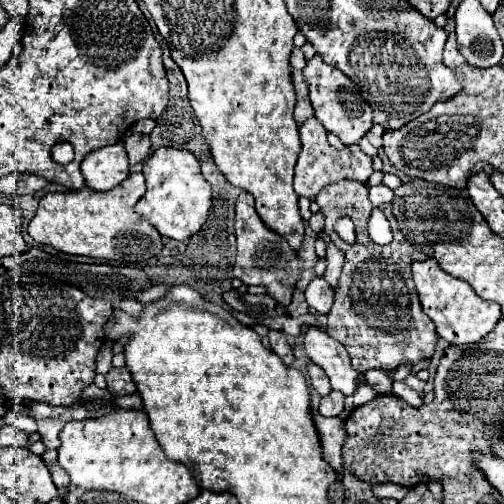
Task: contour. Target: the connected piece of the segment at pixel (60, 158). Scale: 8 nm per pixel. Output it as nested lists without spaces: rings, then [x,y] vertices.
[[[60,141],[52,147],[51,154],[54,161],[61,165],[68,164],[74,159],[74,149],[72,145],[65,141]]]

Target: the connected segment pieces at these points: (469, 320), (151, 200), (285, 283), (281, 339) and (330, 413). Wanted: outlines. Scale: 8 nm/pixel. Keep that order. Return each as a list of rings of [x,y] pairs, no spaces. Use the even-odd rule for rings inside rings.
[[[436,259],[414,261],[412,277],[414,277],[414,285],[424,313],[434,321],[436,333],[452,345],[466,345],[466,343],[480,341],[496,327],[498,319],[502,317],[498,303],[478,297],[468,283],[444,273],[440,265],[436,265]]]
[[[160,147],[144,161],[142,173],[146,177],[146,193],[136,203],[136,213],[148,219],[162,233],[162,237],[176,241],[192,237],[206,221],[212,203],[212,189],[200,173],[198,159],[186,149]]]
[[[242,193],[236,199],[236,265],[234,265],[234,275],[238,275],[242,281],[252,281],[252,285],[266,285],[270,297],[274,297],[280,305],[288,307],[292,299],[292,285],[296,285],[302,261],[298,259],[296,251],[290,249],[290,245],[284,241],[284,237],[272,233],[266,229],[254,211],[254,197],[250,193]],[[268,265],[268,267],[260,267]]]
[[[270,331],[268,337],[270,337],[272,351],[282,359],[282,363],[284,363],[284,365],[292,365],[292,361],[294,361],[294,353],[292,353],[292,347],[290,347],[286,335],[280,333],[280,331]]]
[[[332,391],[330,395],[322,397],[318,411],[324,417],[336,417],[342,413],[342,409],[344,409],[344,395],[340,391]]]

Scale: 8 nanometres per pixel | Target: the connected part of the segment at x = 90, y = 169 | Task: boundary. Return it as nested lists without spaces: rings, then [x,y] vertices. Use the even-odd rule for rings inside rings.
[[[116,143],[88,153],[82,161],[82,175],[86,179],[86,187],[94,191],[110,191],[130,175],[128,167],[124,145]]]

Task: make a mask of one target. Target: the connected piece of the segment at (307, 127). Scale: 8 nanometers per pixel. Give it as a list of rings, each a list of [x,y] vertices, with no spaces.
[[[308,117],[308,121],[300,123],[300,141],[302,141],[302,151],[298,155],[296,163],[296,175],[294,175],[294,191],[302,197],[314,199],[324,187],[342,181],[343,179],[366,182],[372,175],[372,159],[362,153],[358,145],[350,145],[342,151],[336,151],[334,147],[328,145],[326,141],[326,129],[316,117]]]

